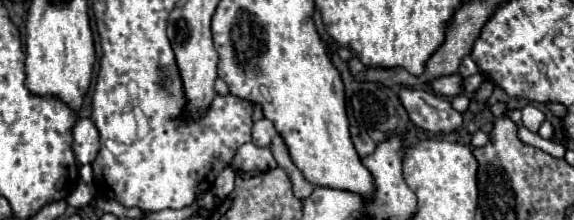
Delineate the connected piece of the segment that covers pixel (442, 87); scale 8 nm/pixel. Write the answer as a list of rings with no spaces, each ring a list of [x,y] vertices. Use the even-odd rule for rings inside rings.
[[[448,75],[448,77],[438,77],[430,83],[430,89],[438,95],[444,95],[444,97],[456,97],[462,93],[462,87],[460,87],[460,81],[462,77],[460,75]]]

